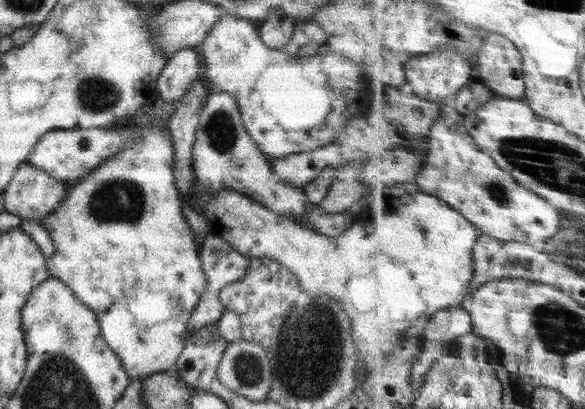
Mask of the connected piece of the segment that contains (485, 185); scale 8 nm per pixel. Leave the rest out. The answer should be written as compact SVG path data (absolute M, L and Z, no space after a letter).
M467 85L454 98L453 105L451 103L444 105L445 113L431 129L429 146L426 148L427 163L423 171L419 173L417 181L423 192L443 198L455 209L461 211L465 217L475 222L483 235L505 239L505 241L523 241L523 243L533 243L539 246L539 243L552 239L561 231L561 211L546 198L519 183L513 174L501 168L494 157L481 149L475 136L466 126L466 116L477 111L481 105L487 104L493 97L495 97L493 88L489 89L485 85Z

